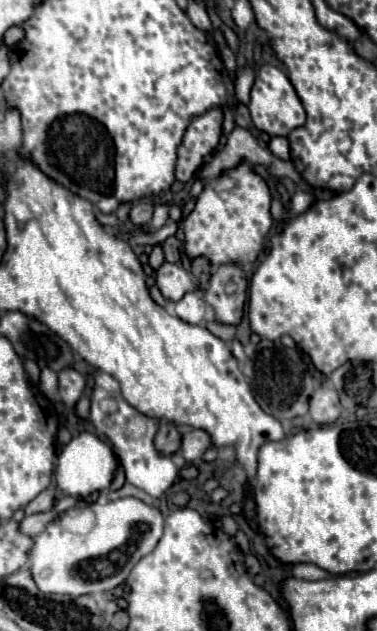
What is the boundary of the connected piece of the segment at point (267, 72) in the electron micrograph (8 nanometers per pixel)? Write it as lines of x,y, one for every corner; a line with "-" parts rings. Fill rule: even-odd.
269,64
261,66
261,70
257,72
255,84
251,88
249,112
251,112
253,124
261,132
267,132
269,136
287,136
291,130
305,124
305,112
303,112
301,100
299,100
299,96
295,96
295,90
291,88
287,74
281,68
275,68

